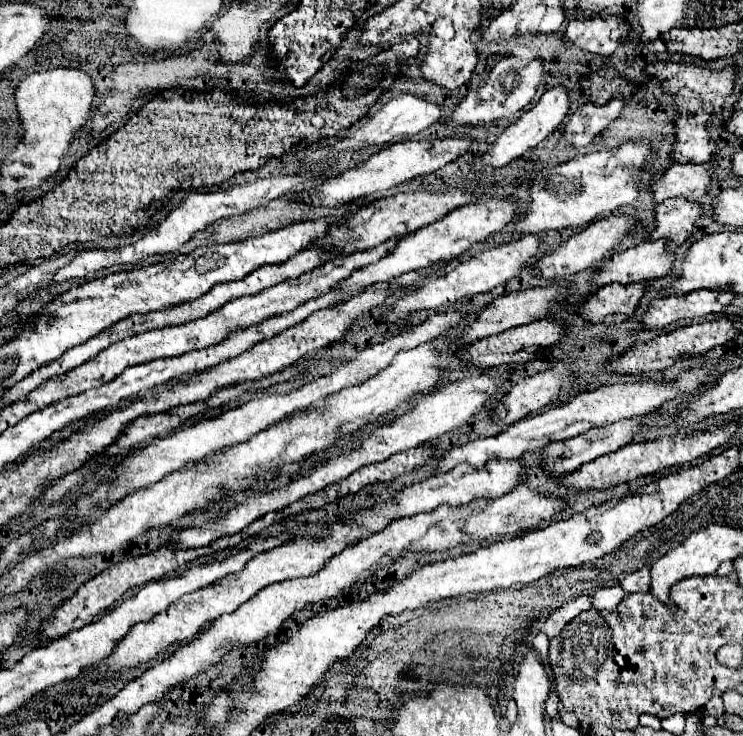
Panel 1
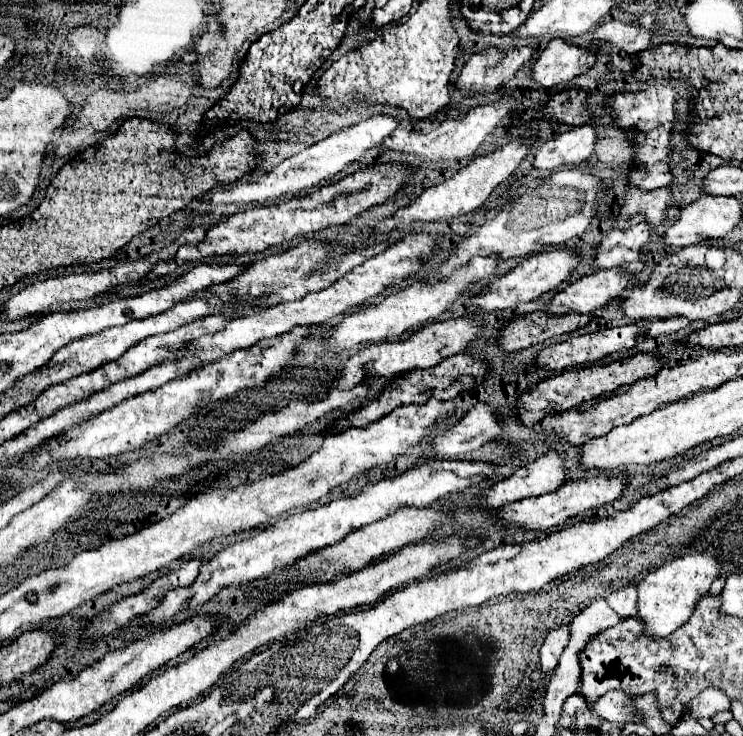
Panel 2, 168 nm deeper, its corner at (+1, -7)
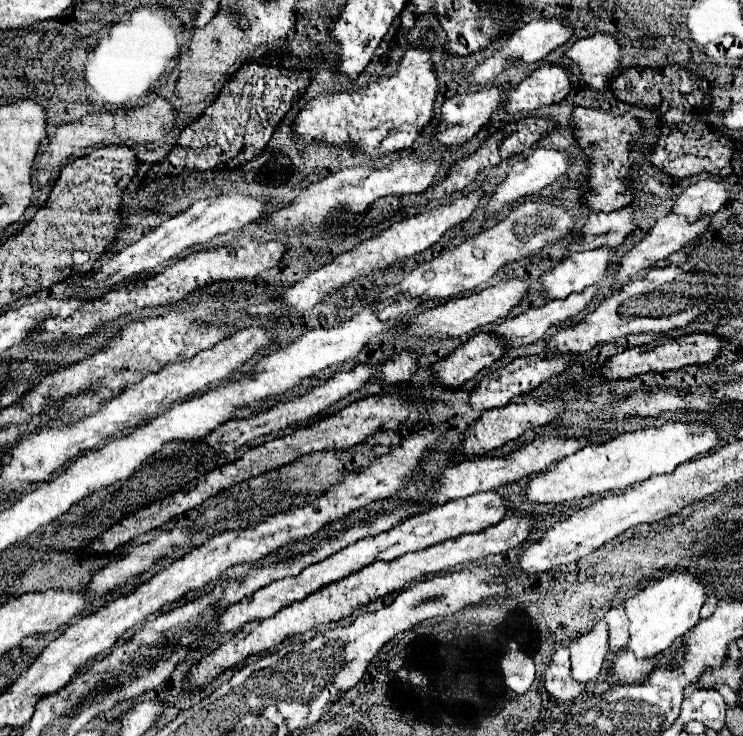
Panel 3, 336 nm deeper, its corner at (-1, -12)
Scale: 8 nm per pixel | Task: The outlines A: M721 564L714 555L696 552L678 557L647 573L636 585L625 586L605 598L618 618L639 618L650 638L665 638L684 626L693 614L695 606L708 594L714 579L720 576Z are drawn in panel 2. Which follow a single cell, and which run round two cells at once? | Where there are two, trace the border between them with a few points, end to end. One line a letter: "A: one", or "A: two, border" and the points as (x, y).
A: two, border (636, 585), (636, 601), (636, 617)

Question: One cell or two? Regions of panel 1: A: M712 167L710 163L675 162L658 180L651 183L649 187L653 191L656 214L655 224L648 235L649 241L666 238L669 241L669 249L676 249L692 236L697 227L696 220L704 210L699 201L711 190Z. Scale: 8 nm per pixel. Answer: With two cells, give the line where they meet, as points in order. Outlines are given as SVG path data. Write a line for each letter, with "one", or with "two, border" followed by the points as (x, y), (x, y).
A: two, border (698, 202), (690, 201), (684, 195), (677, 195), (664, 199), (656, 206)

